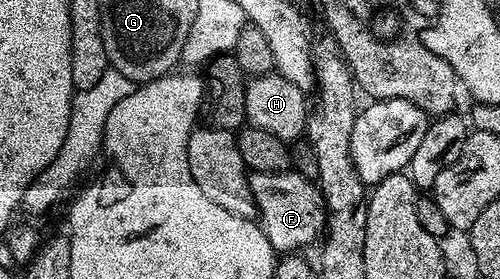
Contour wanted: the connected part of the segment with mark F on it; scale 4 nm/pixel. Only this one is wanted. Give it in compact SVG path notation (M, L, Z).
M252 173L248 186L254 195L258 214L258 224L264 230L266 239L270 239L277 254L300 251L303 245L319 238L326 229L326 210L324 194L320 192L315 180L307 181L300 173Z

